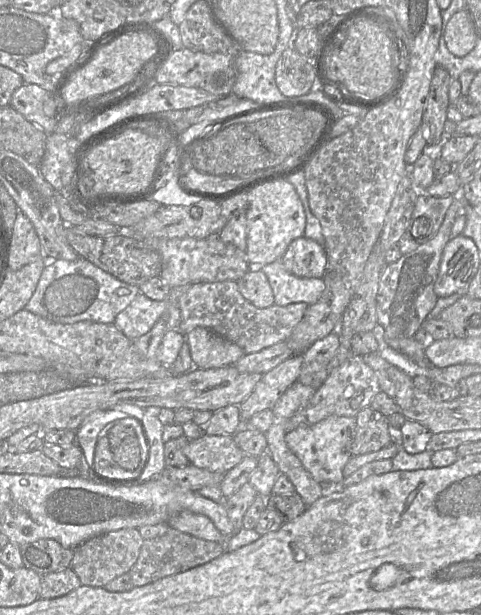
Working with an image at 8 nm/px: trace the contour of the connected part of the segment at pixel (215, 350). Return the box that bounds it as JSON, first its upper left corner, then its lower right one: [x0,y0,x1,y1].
[185,327,245,369]

